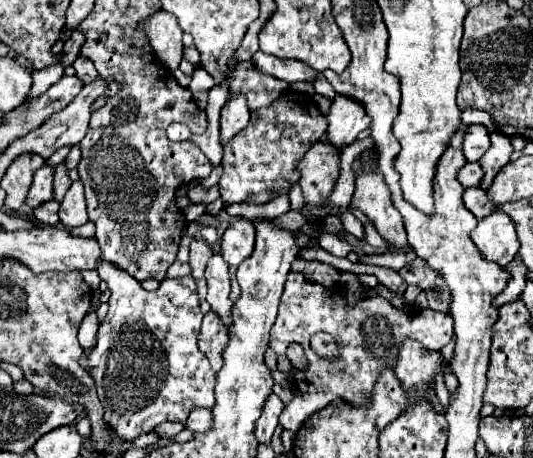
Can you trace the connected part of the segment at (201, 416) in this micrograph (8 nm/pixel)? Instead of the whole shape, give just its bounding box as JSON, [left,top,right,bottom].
[186,408,212,432]

